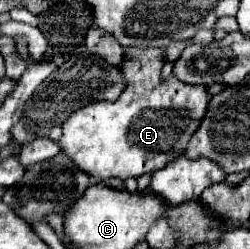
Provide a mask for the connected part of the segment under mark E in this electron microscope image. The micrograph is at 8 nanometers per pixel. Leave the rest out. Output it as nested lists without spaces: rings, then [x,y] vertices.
[[[126,49],[126,53],[130,55],[128,59],[124,59],[122,63],[122,75],[128,81],[128,87],[124,89],[124,93],[120,95],[120,99],[116,103],[110,101],[100,101],[100,103],[92,103],[88,107],[78,109],[76,113],[72,113],[64,125],[62,125],[62,137],[58,141],[60,151],[66,153],[76,165],[78,169],[82,169],[84,173],[90,173],[90,177],[96,183],[102,183],[110,177],[116,179],[130,179],[130,177],[140,177],[140,175],[150,175],[158,169],[162,169],[164,165],[168,165],[170,161],[178,159],[184,151],[184,147],[188,145],[190,137],[194,135],[194,131],[198,129],[210,95],[206,91],[204,85],[188,85],[178,81],[174,75],[170,75],[166,81],[160,81],[160,69],[164,65],[164,59],[160,57],[162,49]]]

